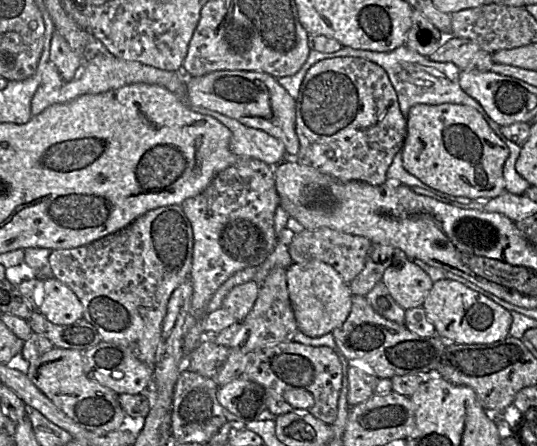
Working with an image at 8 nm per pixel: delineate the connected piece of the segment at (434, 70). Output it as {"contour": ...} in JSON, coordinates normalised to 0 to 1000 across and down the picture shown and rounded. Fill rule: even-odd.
{"contour":[[[750,99],[730,114],[702,117],[691,112],[659,110],[637,103],[629,114],[620,119],[598,119],[577,112],[570,139],[561,155],[542,170],[514,175],[518,186],[547,222],[553,220],[562,179],[574,155],[596,135],[616,132],[626,128],[669,128],[700,141],[711,150],[723,168],[723,175],[739,211],[743,242],[749,258],[758,265],[764,242],[775,233],[818,235],[825,231],[870,235],[888,247],[914,285],[933,307],[940,307],[933,296],[933,283],[922,276],[901,249],[896,235],[868,211],[855,191],[857,155],[838,139],[808,139],[797,128],[786,126],[775,114]]]}

